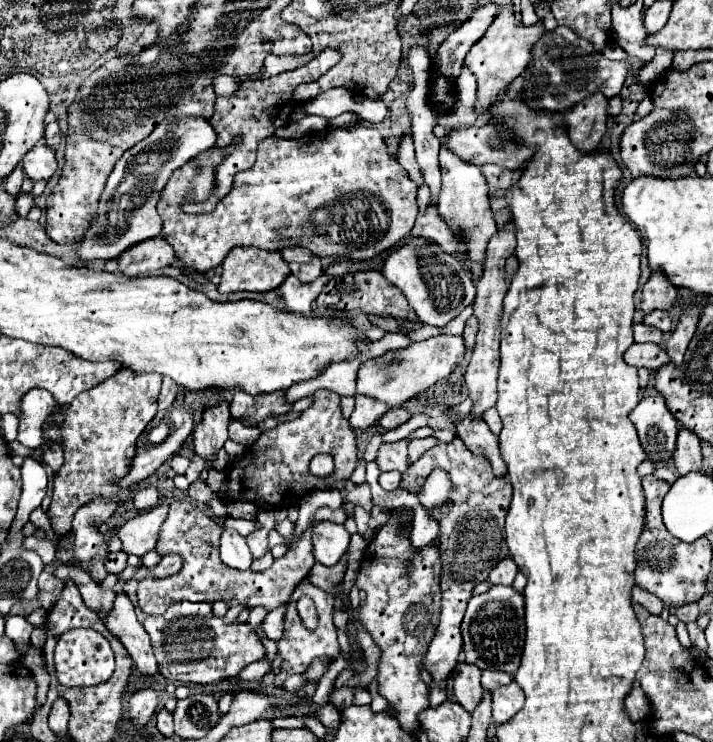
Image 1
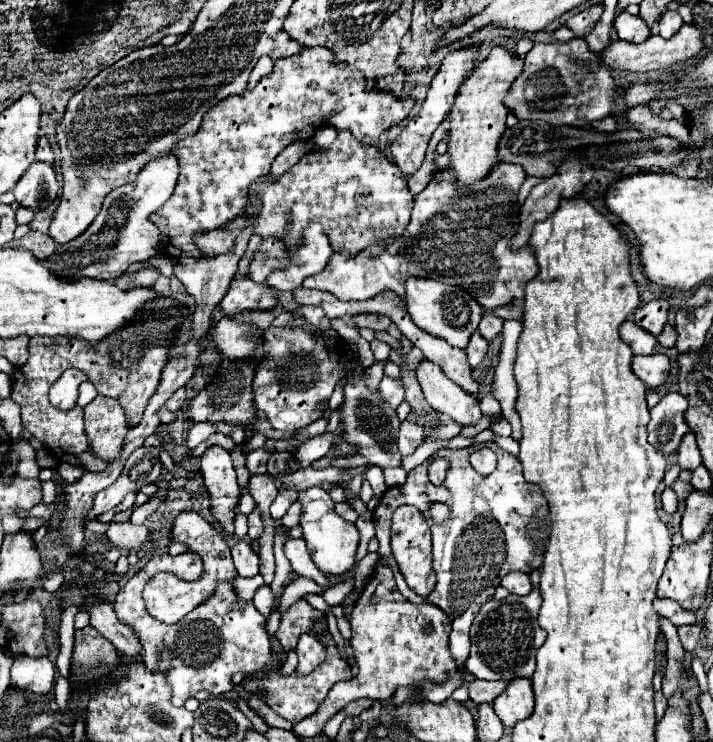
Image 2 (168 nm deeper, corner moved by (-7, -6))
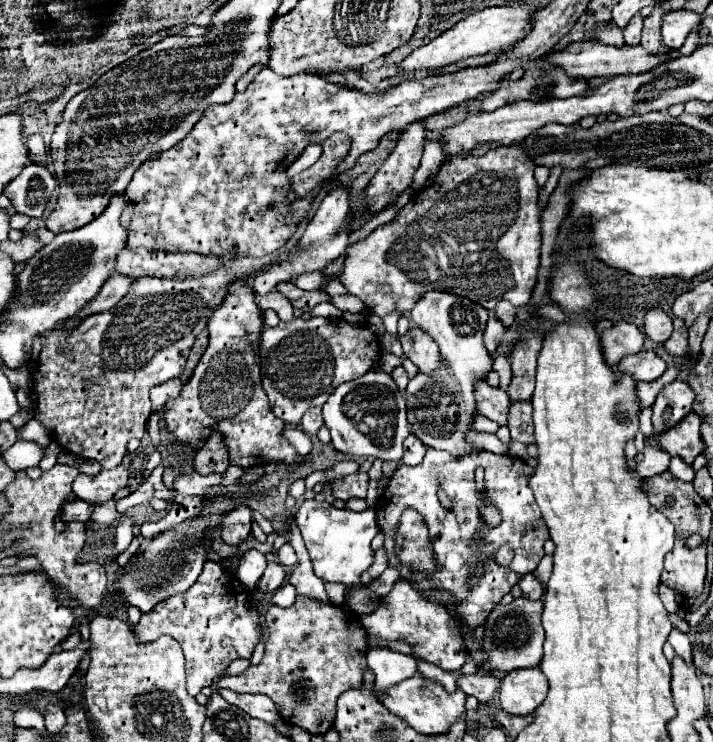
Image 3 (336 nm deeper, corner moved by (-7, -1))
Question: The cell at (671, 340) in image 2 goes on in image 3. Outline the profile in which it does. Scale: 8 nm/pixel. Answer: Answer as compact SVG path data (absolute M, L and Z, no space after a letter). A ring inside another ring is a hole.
M682 319L673 320L673 332L670 339L664 343L664 349L676 357L692 357L688 351L688 327Z

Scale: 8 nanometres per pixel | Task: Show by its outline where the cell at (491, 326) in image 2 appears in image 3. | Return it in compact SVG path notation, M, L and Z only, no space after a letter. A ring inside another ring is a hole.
M500 301L498 303L498 307L494 309L494 313L496 313L496 317L504 323L504 325L512 325L514 323L514 319L516 319L516 307L512 305L512 303L508 303L508 301Z

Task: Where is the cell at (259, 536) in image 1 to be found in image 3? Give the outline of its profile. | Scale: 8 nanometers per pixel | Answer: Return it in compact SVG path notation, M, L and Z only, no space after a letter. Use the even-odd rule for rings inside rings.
M272 561L272 563L268 563L268 567L266 567L262 579L258 581L256 589L262 591L262 593L272 593L272 591L280 589L280 587L284 585L284 581L286 581L284 567L282 567L280 563L274 563L274 561Z

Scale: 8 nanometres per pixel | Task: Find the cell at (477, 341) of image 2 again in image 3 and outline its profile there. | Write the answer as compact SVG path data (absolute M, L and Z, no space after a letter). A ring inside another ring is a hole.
M490 315L488 327L486 327L486 333L484 333L484 343L486 343L486 349L488 349L490 353L494 353L496 347L502 343L502 337L504 337L506 331L508 331L508 327L504 327L504 325L500 323L500 319L496 319L494 315Z

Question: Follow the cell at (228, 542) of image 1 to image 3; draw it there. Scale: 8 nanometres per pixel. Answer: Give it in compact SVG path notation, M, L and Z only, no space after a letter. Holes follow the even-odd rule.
M252 549L252 551L248 551L248 553L240 559L236 577L238 577L238 581L240 581L248 591L252 591L252 589L256 587L260 575L264 573L264 567L266 567L266 557L264 557L264 553Z

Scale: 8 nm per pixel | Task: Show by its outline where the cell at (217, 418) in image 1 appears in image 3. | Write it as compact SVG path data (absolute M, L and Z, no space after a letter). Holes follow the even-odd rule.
M240 505L238 509L230 511L228 515L224 515L224 525L220 527L222 539L228 545L240 545L242 541L248 539L250 531L252 531L252 511L246 505Z

